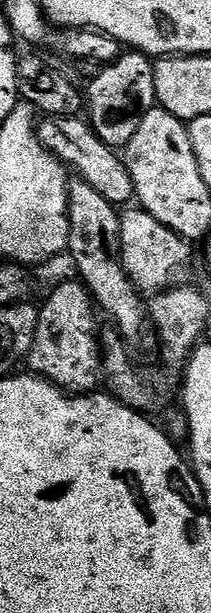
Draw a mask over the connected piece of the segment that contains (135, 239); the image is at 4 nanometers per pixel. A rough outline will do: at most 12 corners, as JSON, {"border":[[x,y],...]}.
{"border":[[151,213],[121,216],[121,264],[142,292],[180,280],[190,244]]}

